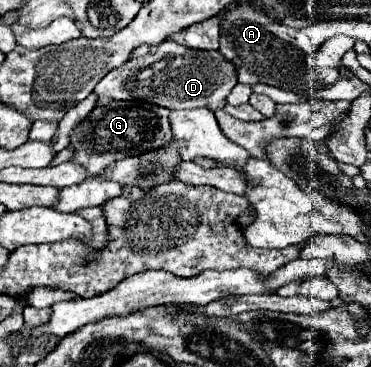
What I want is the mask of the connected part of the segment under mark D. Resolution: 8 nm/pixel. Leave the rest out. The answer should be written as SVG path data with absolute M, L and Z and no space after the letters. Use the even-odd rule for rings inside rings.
M168 40L150 48L148 54L132 58L124 66L106 74L94 90L96 94L108 94L116 100L142 100L172 110L208 108L216 112L226 106L226 96L234 86L236 70L232 70L232 64L224 62L218 52L192 50Z

